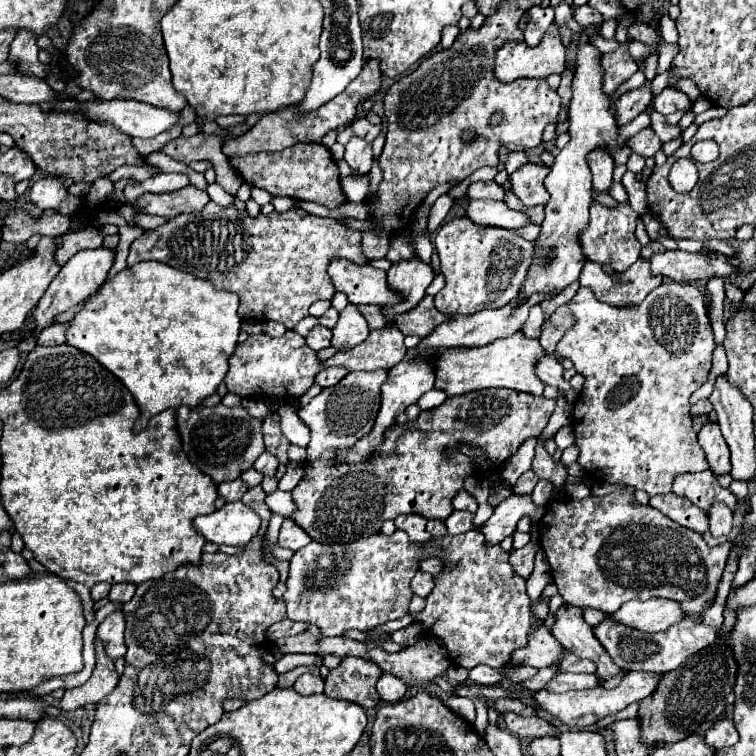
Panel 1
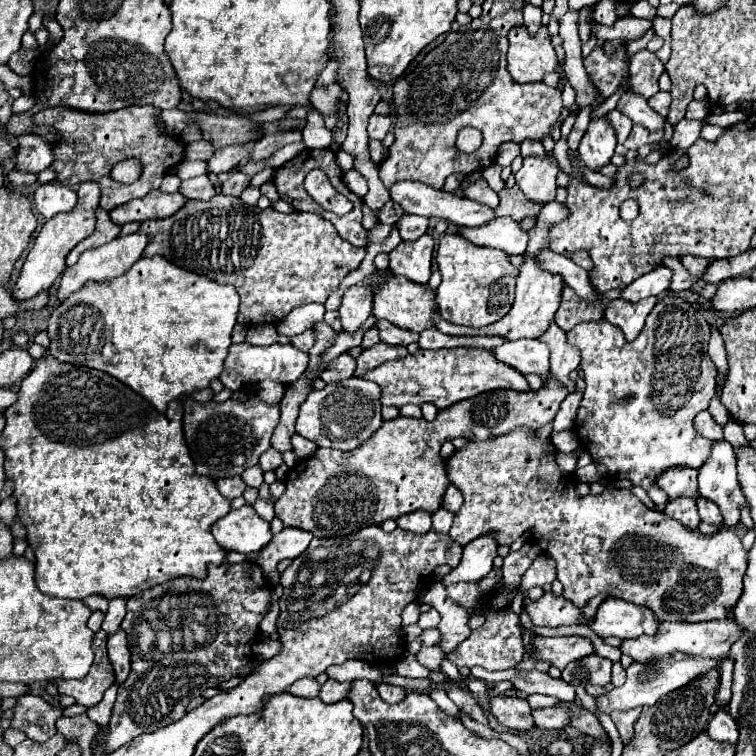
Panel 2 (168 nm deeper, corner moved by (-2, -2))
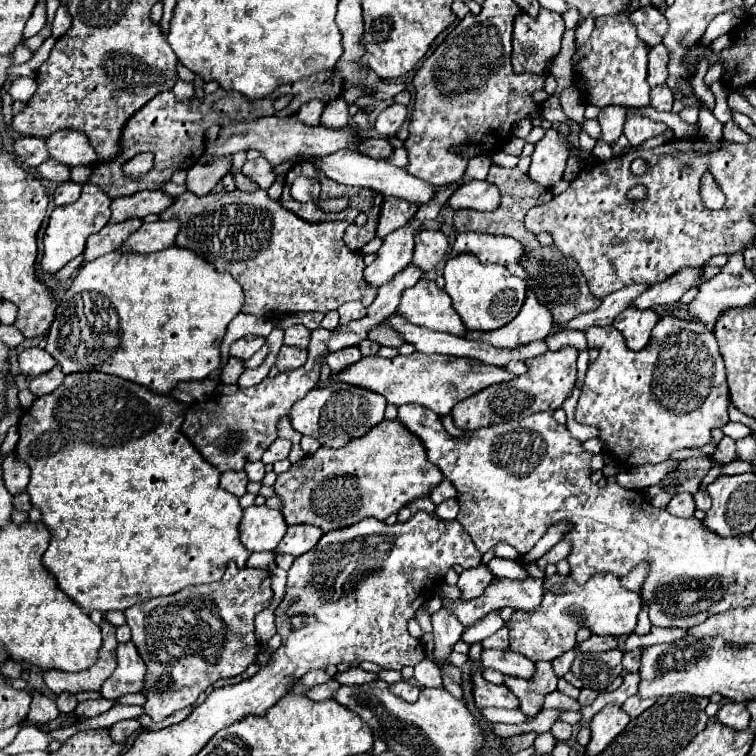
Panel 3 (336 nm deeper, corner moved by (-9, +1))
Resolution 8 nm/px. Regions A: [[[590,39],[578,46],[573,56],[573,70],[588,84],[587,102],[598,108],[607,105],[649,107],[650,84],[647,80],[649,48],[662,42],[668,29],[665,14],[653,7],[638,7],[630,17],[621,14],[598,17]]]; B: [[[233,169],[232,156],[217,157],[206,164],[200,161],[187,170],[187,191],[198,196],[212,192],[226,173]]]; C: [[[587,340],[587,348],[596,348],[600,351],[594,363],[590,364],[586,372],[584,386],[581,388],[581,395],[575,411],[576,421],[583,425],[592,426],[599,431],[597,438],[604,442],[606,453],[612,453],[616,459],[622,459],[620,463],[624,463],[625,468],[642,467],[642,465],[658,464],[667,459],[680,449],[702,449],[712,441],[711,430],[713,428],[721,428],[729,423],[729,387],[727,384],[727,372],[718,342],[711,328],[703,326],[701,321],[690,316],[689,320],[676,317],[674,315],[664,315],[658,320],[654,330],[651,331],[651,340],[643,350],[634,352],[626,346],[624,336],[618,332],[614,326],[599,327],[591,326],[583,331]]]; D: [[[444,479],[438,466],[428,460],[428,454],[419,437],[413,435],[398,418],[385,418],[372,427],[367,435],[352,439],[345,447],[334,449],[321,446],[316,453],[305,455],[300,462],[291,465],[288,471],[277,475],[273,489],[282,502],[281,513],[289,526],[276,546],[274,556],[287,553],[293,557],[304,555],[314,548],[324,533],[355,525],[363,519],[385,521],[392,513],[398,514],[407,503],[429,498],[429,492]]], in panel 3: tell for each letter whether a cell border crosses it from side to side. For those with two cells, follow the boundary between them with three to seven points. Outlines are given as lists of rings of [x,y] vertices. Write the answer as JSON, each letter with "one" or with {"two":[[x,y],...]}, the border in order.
{"A":{"two":[[629,17],[631,24],[636,29],[637,36],[649,47]]},"B":"one","C":"one","D":{"two":[[289,526],[299,523],[313,524],[324,532]]}}

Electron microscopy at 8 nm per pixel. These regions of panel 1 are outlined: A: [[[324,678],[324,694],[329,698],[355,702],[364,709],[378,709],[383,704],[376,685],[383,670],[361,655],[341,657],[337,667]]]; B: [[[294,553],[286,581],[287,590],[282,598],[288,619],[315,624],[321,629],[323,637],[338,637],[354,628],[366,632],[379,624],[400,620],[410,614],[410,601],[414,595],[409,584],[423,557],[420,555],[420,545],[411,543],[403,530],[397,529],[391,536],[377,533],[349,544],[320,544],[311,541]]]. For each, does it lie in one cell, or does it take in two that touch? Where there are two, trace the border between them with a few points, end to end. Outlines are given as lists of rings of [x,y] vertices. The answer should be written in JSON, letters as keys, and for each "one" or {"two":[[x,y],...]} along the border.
{"A":"one","B":"one"}

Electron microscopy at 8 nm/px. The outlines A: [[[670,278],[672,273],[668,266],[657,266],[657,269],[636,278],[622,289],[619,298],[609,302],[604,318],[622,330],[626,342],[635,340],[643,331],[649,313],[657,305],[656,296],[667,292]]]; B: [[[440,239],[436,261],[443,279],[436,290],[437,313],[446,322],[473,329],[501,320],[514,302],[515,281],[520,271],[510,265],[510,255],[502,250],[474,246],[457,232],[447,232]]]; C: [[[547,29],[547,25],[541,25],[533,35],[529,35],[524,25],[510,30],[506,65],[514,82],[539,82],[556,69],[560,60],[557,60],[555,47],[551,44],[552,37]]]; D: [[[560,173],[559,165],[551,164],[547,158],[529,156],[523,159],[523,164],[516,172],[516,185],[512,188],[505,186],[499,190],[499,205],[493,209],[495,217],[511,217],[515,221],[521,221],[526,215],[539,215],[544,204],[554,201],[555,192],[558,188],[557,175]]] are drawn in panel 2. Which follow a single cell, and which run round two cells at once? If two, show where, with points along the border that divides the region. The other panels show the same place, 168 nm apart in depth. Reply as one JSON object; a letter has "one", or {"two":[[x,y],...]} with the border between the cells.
{"A":{"two":[[619,297],[626,301],[638,301],[647,296],[655,297]]},"B":"one","C":"one","D":{"two":[[515,185],[527,197],[534,201],[539,201],[543,205]]}}

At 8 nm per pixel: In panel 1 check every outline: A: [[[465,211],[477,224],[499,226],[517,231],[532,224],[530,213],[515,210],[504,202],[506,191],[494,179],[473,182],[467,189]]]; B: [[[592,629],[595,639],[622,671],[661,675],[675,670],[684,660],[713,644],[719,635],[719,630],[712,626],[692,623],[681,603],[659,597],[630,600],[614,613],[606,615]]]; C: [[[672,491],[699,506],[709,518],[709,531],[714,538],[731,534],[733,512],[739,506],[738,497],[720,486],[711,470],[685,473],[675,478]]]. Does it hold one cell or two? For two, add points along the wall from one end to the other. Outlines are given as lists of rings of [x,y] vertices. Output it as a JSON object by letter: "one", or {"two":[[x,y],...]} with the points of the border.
{"A":{"two":[[467,199],[490,198],[503,201]]},"B":{"two":[[610,616],[626,625],[638,628],[641,631],[650,632],[665,630],[686,617]]},"C":{"two":[[733,511],[724,503],[716,502],[706,513]]}}

